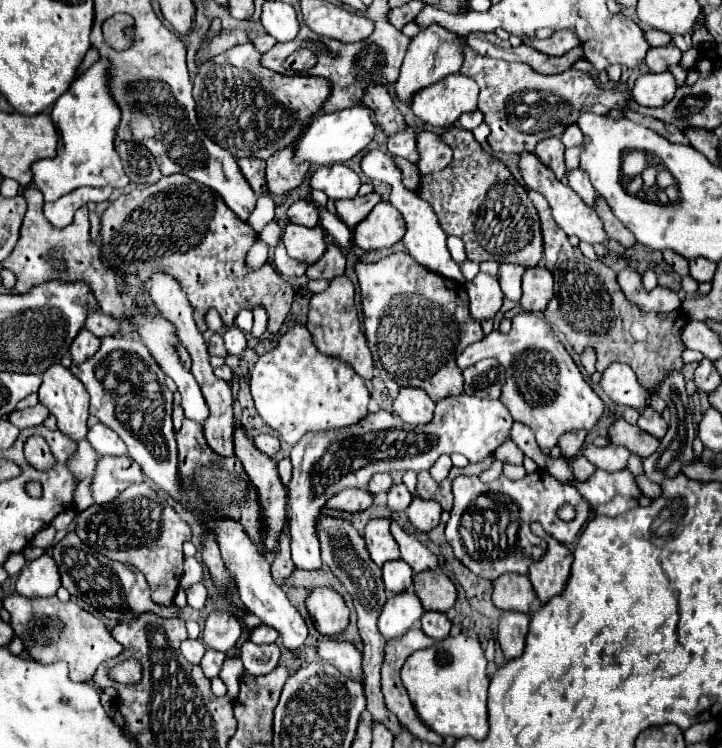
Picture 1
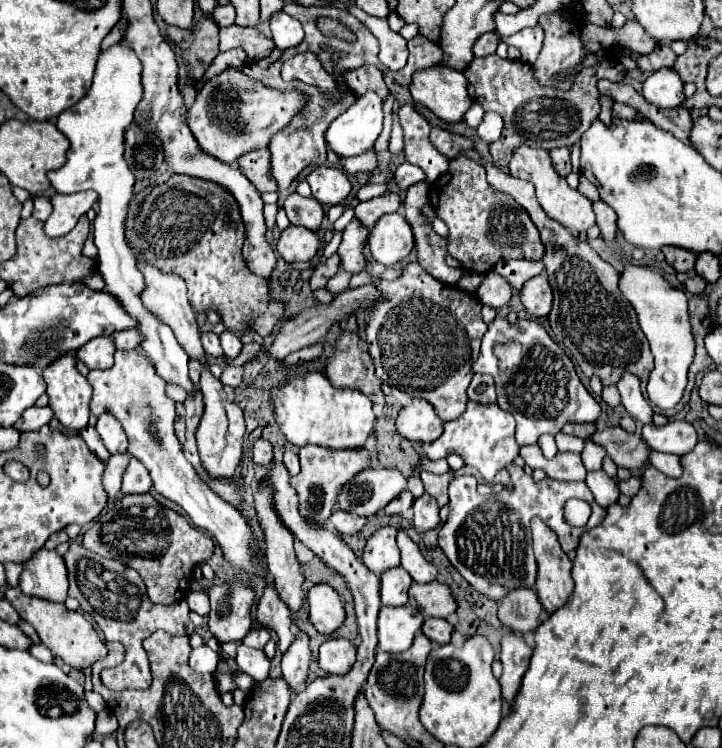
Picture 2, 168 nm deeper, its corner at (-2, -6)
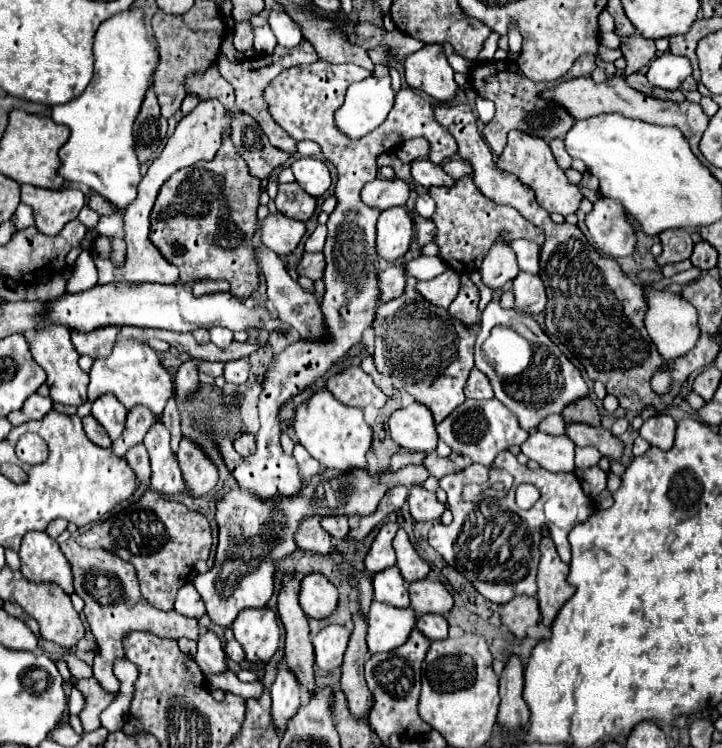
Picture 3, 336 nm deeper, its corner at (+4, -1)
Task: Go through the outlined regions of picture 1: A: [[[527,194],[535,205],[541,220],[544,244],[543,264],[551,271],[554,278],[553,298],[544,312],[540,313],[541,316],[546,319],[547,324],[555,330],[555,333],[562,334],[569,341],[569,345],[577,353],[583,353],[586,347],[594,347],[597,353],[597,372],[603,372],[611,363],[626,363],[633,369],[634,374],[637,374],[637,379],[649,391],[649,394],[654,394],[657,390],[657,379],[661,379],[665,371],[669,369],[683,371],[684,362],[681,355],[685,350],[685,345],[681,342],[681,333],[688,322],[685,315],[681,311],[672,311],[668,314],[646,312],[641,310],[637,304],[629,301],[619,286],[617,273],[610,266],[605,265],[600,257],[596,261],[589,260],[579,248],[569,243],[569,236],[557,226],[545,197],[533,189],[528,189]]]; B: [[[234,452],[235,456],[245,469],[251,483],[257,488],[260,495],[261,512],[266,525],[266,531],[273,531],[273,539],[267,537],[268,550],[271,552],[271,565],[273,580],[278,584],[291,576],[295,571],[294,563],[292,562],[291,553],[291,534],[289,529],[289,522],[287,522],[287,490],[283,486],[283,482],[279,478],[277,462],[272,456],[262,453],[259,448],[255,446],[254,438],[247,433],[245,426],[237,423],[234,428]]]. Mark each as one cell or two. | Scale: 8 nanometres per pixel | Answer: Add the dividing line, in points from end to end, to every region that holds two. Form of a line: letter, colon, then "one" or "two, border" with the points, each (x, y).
A: one
B: two, border (286, 521), (279, 531), (277, 548), (271, 553)

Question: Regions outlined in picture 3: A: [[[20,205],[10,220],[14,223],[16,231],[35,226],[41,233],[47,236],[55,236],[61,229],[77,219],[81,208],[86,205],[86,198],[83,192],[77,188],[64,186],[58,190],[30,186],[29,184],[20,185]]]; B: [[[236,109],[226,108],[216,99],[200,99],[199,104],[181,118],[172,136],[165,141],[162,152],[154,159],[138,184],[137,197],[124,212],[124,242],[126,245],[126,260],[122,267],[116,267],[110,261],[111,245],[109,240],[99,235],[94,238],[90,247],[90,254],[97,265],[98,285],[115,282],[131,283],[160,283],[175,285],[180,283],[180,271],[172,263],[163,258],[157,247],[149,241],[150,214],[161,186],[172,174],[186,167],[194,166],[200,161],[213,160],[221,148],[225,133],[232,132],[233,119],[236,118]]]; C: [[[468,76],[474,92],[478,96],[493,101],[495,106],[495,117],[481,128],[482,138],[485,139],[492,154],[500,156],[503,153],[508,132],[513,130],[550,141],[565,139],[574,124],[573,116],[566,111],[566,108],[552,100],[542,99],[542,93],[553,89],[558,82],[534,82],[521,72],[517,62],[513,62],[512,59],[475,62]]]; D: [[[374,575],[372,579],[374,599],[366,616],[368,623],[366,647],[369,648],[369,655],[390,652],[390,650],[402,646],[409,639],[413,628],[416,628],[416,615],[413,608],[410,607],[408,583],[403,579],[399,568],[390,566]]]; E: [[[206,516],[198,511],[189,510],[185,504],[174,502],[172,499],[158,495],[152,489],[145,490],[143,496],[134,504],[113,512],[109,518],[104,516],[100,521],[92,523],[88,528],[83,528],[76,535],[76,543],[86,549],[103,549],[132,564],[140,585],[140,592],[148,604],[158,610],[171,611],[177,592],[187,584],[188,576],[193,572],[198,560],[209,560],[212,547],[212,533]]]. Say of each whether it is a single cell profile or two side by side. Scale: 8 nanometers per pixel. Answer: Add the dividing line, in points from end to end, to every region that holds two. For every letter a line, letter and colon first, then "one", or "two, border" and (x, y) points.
A: two, border (21, 204), (26, 204), (32, 210), (35, 225)
B: one
C: one
D: two, border (373, 599), (396, 607), (409, 607)
E: one

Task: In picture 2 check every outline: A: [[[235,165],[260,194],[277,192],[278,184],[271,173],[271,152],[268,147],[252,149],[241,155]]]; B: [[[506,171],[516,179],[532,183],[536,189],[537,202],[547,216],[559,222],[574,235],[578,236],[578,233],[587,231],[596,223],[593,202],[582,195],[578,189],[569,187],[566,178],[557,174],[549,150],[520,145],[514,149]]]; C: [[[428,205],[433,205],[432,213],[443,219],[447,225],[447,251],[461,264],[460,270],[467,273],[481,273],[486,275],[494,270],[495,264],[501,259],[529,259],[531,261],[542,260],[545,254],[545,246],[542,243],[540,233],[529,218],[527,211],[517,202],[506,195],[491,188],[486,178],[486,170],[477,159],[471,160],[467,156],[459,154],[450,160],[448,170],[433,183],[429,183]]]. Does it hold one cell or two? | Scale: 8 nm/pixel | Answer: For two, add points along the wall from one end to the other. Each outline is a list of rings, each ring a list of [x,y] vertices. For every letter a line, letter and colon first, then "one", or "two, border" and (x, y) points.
A: one
B: one
C: one

